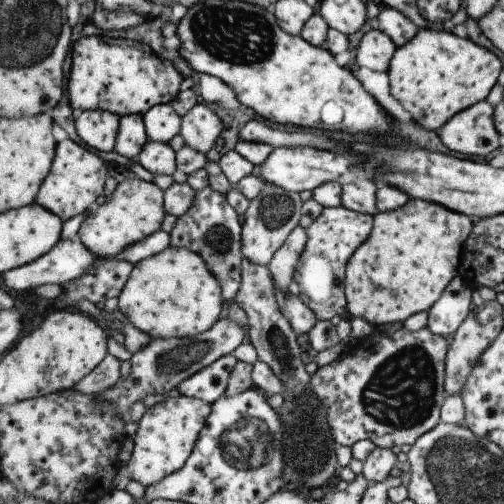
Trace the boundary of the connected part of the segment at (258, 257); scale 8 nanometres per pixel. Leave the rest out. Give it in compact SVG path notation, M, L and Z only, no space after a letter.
M265 183L262 191L248 202L240 224L242 256L254 265L266 266L275 251L284 243L285 237L298 225L301 203L299 193L289 192L273 183Z

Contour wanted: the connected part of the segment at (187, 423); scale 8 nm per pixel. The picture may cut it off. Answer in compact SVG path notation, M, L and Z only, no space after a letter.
M168 397L147 407L138 420L138 428L133 441L133 449L125 466L120 466L112 480L112 488L122 489L125 482L134 480L142 487L151 487L157 481L178 471L189 453L199 431L204 427L210 411L210 404L195 397Z

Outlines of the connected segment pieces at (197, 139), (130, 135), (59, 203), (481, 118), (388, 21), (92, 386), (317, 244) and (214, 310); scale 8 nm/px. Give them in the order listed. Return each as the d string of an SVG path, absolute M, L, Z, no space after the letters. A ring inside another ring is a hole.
M203 103L194 104L187 114L180 117L178 134L184 140L184 144L204 155L215 144L219 132L221 121Z
M123 115L118 118L118 129L113 151L137 161L142 146L148 141L142 115Z
M69 138L59 141L55 145L49 172L40 184L34 202L57 215L62 222L77 214L88 212L103 199L104 180L107 177L105 166L104 161L93 152L85 150Z
M483 99L455 113L437 130L441 142L449 150L469 156L485 156L495 148L500 150L493 111L494 107Z
M381 6L376 16L378 29L391 39L397 47L405 44L418 29L406 16L398 10Z
M107 353L89 374L86 374L71 389L86 395L99 395L120 379L119 363L115 356Z
M341 205L323 207L315 220L304 229L307 240L293 271L294 291L313 312L317 321L329 321L335 314L347 316L342 279L344 268L355 249L372 229L372 215L358 213Z
M171 246L132 265L129 278L116 297L117 310L151 339L182 339L205 332L219 318L224 303L219 283L201 257L188 248Z

